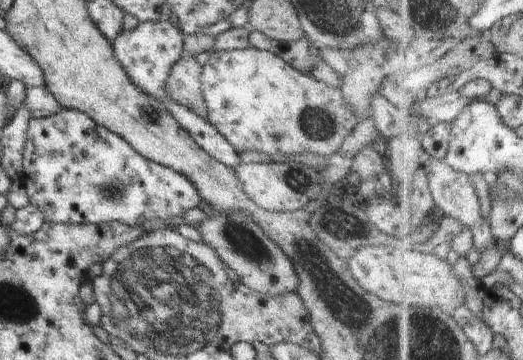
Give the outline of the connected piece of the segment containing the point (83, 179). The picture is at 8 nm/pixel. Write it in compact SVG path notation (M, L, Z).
M63 108L59 113L49 116L48 118L29 118L28 128L26 133L25 149L23 150L22 166L20 183L26 189L28 200L34 206L41 210L45 222L56 224L95 224L121 222L128 226L142 226L145 221L155 219L165 219L166 217L182 217L187 209L197 207L201 201L197 188L184 175L177 173L171 168L164 165L149 161L143 157L138 151L129 145L120 135L109 131L106 127L95 123L88 115L83 112Z

